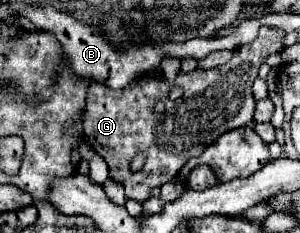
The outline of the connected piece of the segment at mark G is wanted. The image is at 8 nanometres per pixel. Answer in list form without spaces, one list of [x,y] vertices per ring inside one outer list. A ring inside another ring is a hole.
[[[263,26],[253,44],[241,46],[233,58],[217,70],[193,70],[187,74],[185,94],[179,100],[167,98],[167,82],[163,78],[133,80],[123,90],[111,90],[105,84],[91,82],[87,92],[87,108],[83,116],[85,140],[107,162],[111,180],[125,188],[125,196],[145,202],[153,188],[173,180],[189,158],[201,156],[207,146],[221,134],[253,122],[255,98],[251,94],[253,80],[267,56],[281,52],[283,30]],[[155,102],[165,104],[165,112],[155,112]],[[139,152],[147,154],[141,172],[131,172],[129,162]]]

